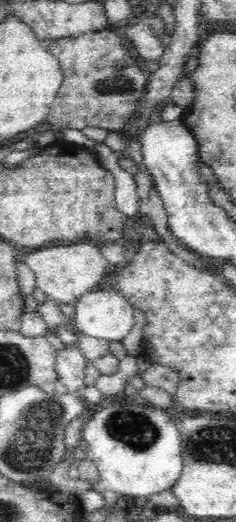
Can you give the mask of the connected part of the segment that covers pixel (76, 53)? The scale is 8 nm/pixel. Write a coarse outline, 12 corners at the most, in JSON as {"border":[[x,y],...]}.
{"border":[[110,28],[50,39],[45,121],[122,132],[149,78]]}

